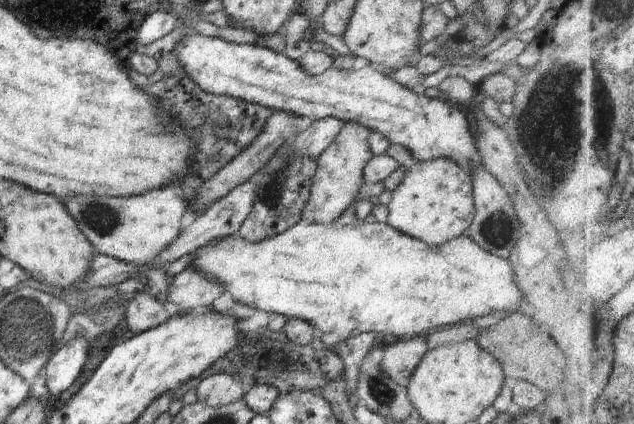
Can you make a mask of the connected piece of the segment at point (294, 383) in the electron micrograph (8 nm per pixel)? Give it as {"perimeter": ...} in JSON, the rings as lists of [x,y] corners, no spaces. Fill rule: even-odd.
{"perimeter":[[[264,327],[256,332],[244,332],[240,343],[237,343],[224,358],[216,361],[203,374],[178,386],[174,391],[174,399],[184,398],[190,389],[197,389],[201,381],[216,373],[230,374],[245,388],[252,384],[268,384],[274,385],[279,394],[284,394],[292,389],[324,389],[327,383],[343,373],[344,368],[345,365],[340,356],[329,350],[319,339],[313,339],[312,344],[301,346],[292,343],[283,331],[273,332]]]}

